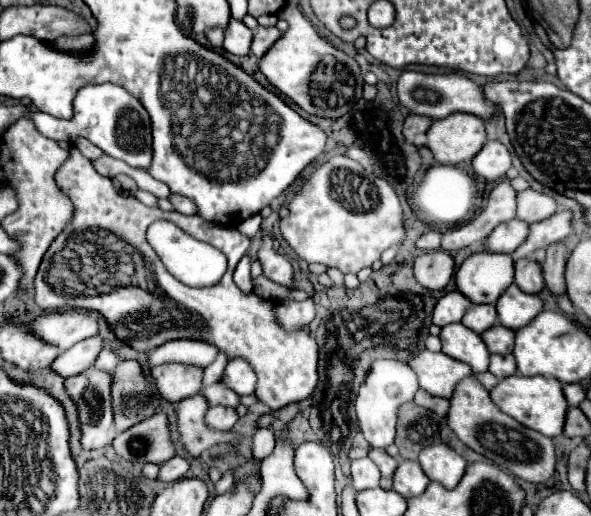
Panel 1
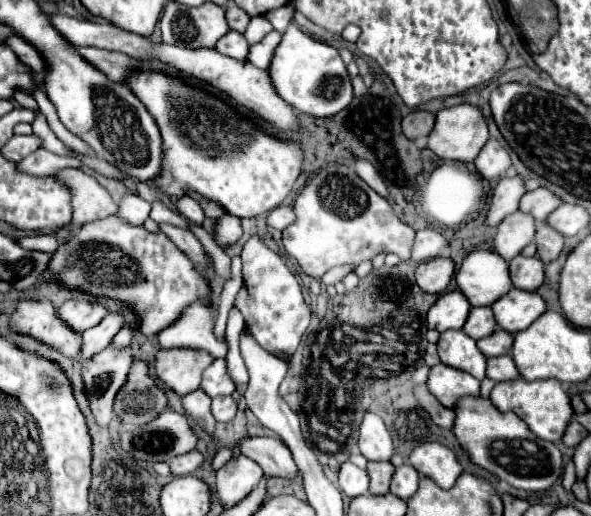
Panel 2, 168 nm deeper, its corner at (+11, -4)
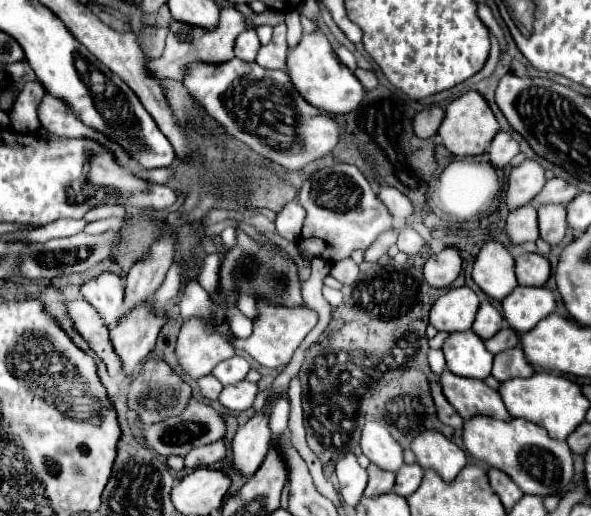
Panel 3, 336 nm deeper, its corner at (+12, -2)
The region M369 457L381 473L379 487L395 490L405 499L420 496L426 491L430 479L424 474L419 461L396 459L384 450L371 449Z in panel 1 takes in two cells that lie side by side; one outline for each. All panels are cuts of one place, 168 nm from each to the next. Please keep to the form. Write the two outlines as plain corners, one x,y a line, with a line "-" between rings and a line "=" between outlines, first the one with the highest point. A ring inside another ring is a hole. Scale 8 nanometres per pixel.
371,449
369,451
370,459
380,469
381,480
379,487
384,488
384,490
393,489
393,476
396,473
400,460
389,456
384,450
=
400,459
396,473
393,476
393,490
411,499
426,491
430,479
424,474
419,461

